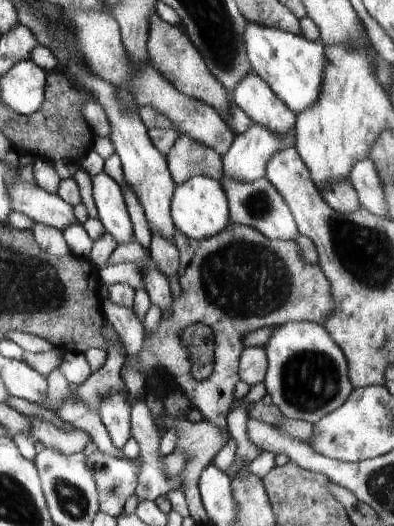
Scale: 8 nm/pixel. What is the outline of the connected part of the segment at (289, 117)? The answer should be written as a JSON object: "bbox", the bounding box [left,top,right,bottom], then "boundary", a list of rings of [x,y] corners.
{"bbox":[230,73,296,135],"boundary":[[[251,73],[246,75],[230,96],[253,120],[254,124],[274,131],[277,135],[286,135],[295,128],[296,114],[268,86],[264,79]]]}

